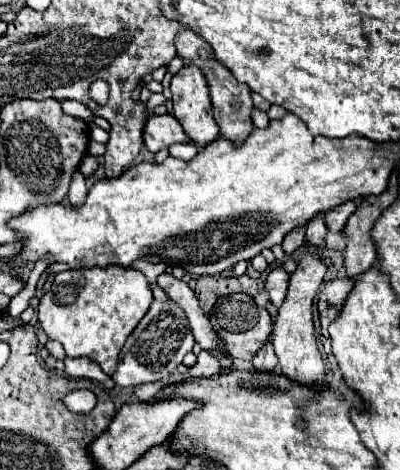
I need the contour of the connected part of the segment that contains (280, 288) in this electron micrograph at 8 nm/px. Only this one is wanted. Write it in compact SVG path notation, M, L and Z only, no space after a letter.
M282 267L272 269L270 275L266 277L266 291L270 293L270 301L272 301L276 307L280 307L282 301L286 299L288 279L290 279L290 275L288 275Z

